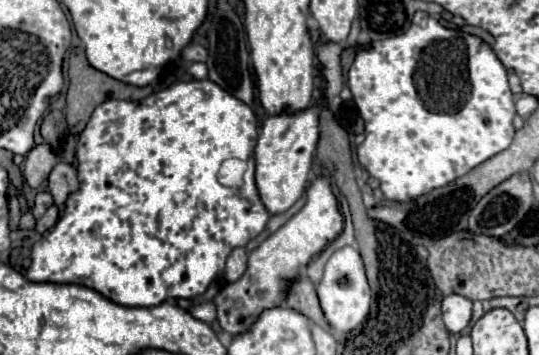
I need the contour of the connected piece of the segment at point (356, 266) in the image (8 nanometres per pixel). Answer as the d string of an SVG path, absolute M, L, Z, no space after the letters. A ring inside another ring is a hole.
M345 246L329 258L323 280L317 286L317 296L319 296L321 308L325 312L325 318L335 332L349 334L365 322L373 298L371 298L371 288L369 288L367 276L365 276L365 264L363 264L363 258L357 248Z

